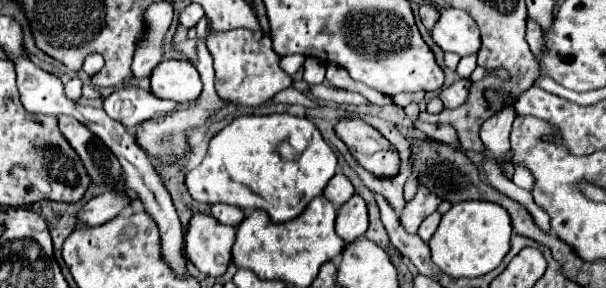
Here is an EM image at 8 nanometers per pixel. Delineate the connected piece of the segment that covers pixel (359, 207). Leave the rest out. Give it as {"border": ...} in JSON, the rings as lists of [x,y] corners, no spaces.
{"border":[[[354,194],[346,204],[340,206],[338,218],[336,218],[336,232],[346,242],[352,242],[368,230],[368,210],[362,196]]]}

